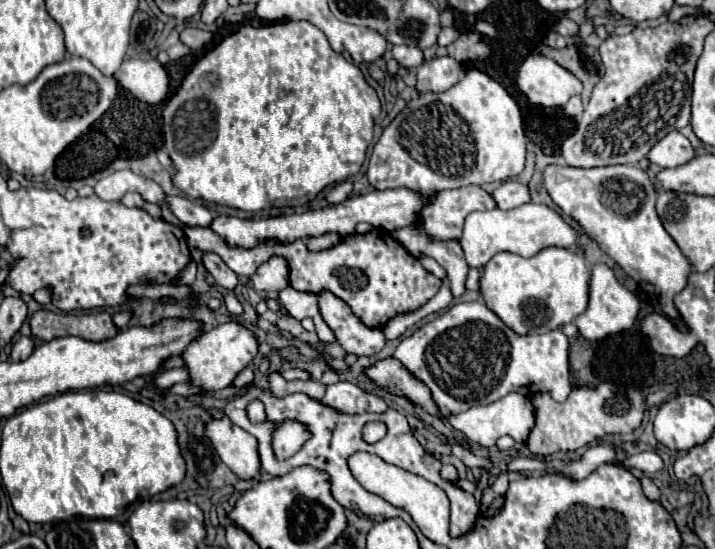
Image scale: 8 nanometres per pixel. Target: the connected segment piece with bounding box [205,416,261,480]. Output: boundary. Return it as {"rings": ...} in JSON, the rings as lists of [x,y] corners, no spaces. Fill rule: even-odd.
{"rings":[[[223,416],[223,418],[213,418],[211,422],[207,422],[205,434],[209,436],[221,460],[239,478],[249,480],[257,476],[261,466],[259,454],[257,454],[257,440],[249,432],[235,426],[227,416]]]}

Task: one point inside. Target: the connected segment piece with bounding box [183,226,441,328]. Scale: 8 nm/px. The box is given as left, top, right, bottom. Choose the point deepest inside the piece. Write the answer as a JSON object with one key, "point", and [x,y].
{"point":[378,279]}

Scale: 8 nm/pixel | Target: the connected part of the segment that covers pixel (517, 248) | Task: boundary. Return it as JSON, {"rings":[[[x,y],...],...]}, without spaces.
{"rings":[[[523,204],[513,210],[485,210],[485,212],[471,212],[465,218],[463,226],[463,236],[459,240],[465,260],[471,268],[483,268],[491,256],[497,252],[513,252],[519,256],[535,256],[541,248],[547,246],[561,246],[561,248],[571,248],[577,250],[575,242],[575,230],[563,220],[563,216],[547,206],[541,204]]]}

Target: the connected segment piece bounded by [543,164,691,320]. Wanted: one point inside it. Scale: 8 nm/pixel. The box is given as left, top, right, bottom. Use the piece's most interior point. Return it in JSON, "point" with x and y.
{"point":[615,205]}

